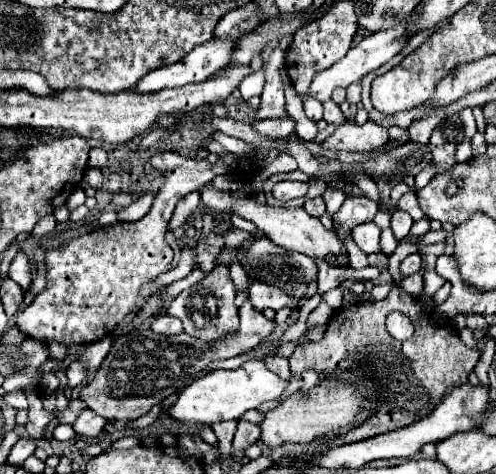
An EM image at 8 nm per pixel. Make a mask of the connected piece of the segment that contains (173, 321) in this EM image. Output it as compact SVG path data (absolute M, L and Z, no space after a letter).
M167 313L159 315L159 317L151 323L151 329L153 329L155 333L161 333L161 335L179 335L179 333L183 333L181 321L179 321L177 317L167 315Z

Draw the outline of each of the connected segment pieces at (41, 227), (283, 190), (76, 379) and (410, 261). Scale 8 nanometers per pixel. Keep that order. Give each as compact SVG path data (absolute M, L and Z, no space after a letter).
M45 215L45 217L39 219L39 223L35 225L33 235L47 235L47 233L51 233L51 231L55 229L55 225L57 225L55 217L53 217L53 215Z
M283 181L283 183L275 185L273 193L275 193L275 197L279 197L281 201L285 201L285 199L295 199L295 197L303 197L303 195L307 195L307 189L309 189L307 185L309 185L309 183Z
M71 363L67 367L67 381L69 381L69 387L75 389L77 385L81 385L81 381L85 379L85 367L81 363Z
M413 253L413 255L407 255L403 261L401 261L401 273L403 275L413 275L415 271L421 269L421 255L419 253Z

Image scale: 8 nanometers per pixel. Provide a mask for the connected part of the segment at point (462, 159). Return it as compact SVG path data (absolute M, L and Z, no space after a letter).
M467 138L457 146L455 158L457 163L465 163L473 158L471 141Z

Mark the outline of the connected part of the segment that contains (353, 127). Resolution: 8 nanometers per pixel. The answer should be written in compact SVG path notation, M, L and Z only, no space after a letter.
M347 119L343 125L335 129L333 135L329 135L321 147L327 151L351 151L351 153L367 153L373 149L379 149L389 141L389 133L385 127L367 121L363 125L355 123L353 119Z

